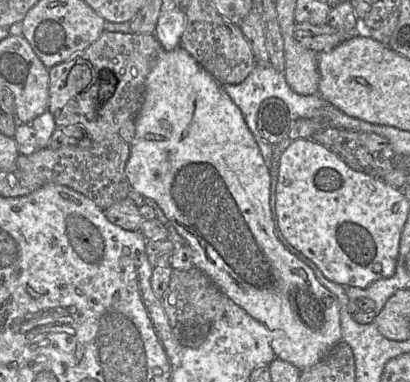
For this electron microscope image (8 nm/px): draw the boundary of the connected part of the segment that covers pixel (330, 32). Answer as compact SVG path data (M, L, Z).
M296 23L294 38L304 48L315 53L327 52L357 35L357 30L338 31L328 23L315 26L310 23Z

